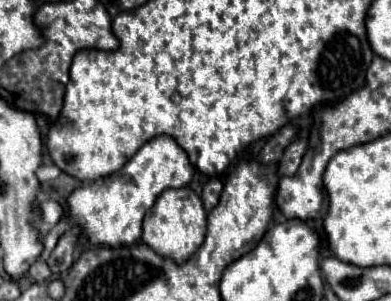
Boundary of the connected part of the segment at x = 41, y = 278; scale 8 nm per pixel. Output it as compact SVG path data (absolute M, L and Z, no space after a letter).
M37 259L35 265L31 265L31 269L29 269L27 275L29 275L29 279L35 281L35 283L47 283L47 281L51 279L51 269L47 267L45 261Z

